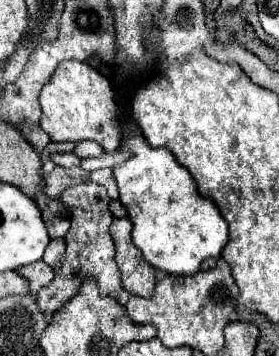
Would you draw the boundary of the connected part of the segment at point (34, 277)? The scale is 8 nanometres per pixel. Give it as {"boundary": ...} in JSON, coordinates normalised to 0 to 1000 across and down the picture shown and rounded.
{"boundary":[[[133,733],[133,739],[111,739],[111,744],[90,744],[90,750],[68,750],[61,767],[75,778],[90,778],[104,789],[104,823],[133,823],[147,806],[176,801],[176,789],[190,789],[190,756],[161,739],[161,733]]]}

